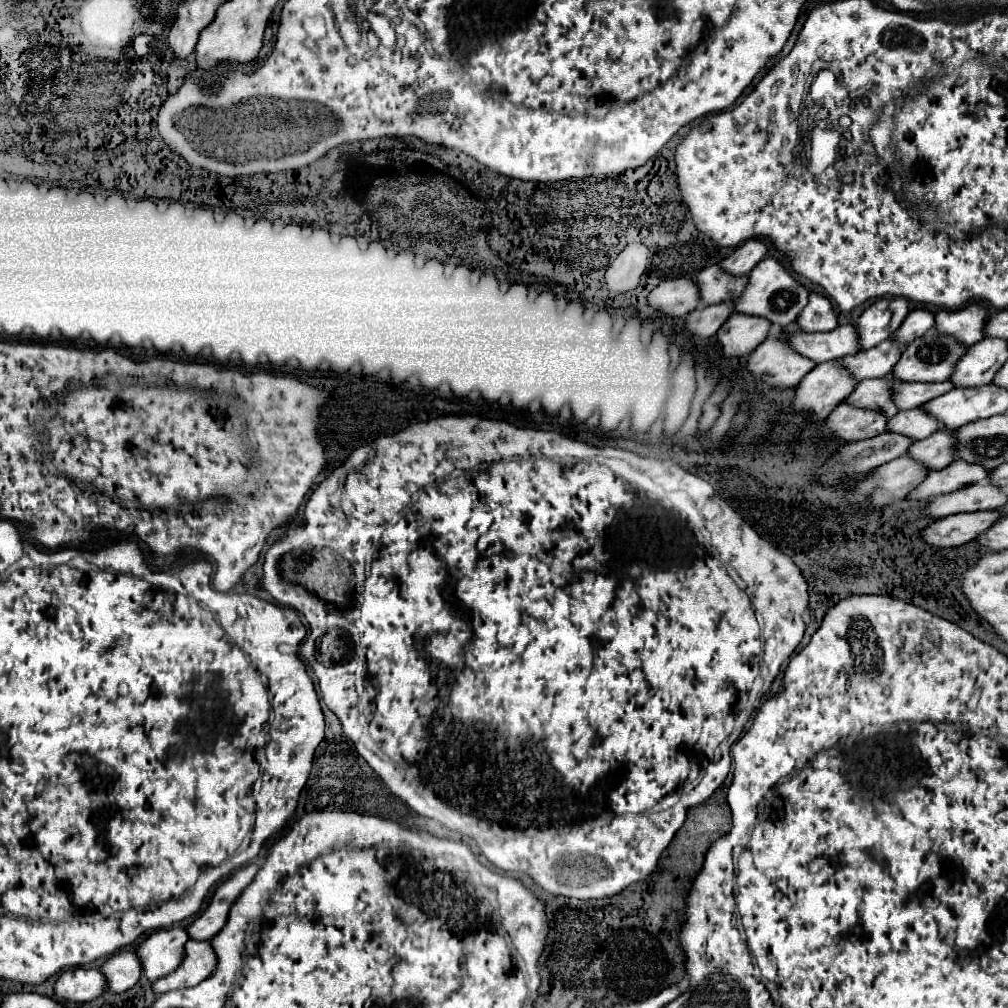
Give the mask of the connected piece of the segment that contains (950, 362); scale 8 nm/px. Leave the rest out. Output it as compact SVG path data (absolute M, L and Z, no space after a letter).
M929 329L923 337L907 345L891 373L899 381L947 381L965 349L953 337Z

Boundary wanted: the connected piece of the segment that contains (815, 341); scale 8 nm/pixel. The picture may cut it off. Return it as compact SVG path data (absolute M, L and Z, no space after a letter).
M841 325L829 333L787 333L781 331L783 341L793 345L799 355L815 363L835 361L859 351L859 337L853 325Z

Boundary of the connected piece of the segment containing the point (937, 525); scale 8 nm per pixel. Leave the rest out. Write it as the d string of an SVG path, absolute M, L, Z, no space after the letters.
M977 511L977 513L957 513L945 519L933 521L921 531L921 539L933 547L959 547L973 541L983 529L989 529L993 521L1001 515L997 511Z

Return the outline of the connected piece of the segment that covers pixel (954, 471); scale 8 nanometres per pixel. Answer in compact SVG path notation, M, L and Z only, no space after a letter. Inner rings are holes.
M953 461L951 465L947 465L941 471L927 473L925 481L921 485L917 485L907 497L909 499L929 499L935 495L963 489L965 485L987 481L987 477L989 477L989 473L985 469L981 469L979 465L969 465L965 461Z

